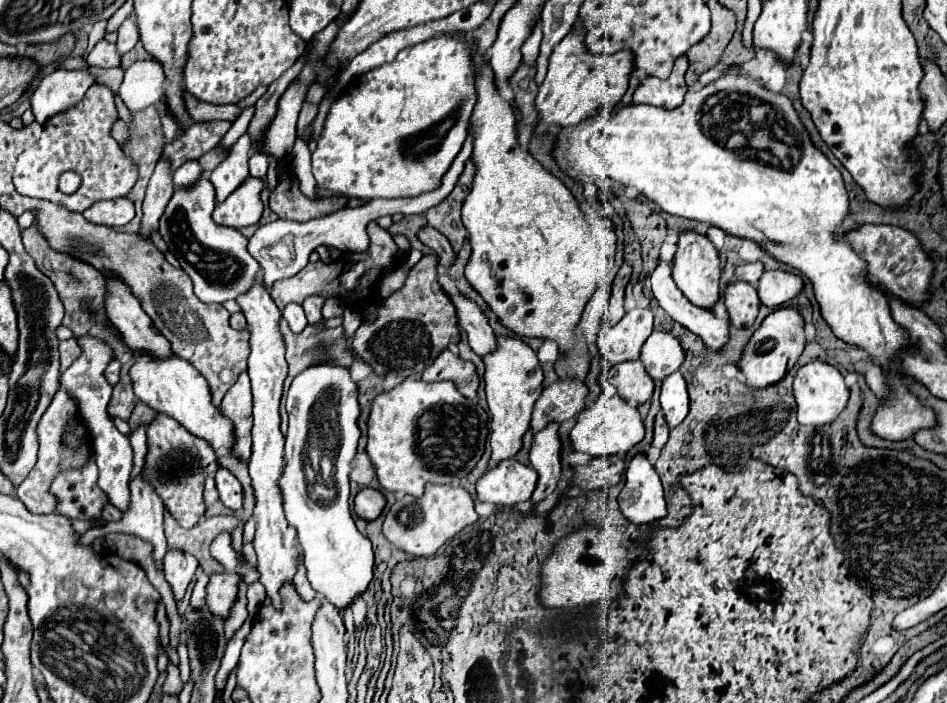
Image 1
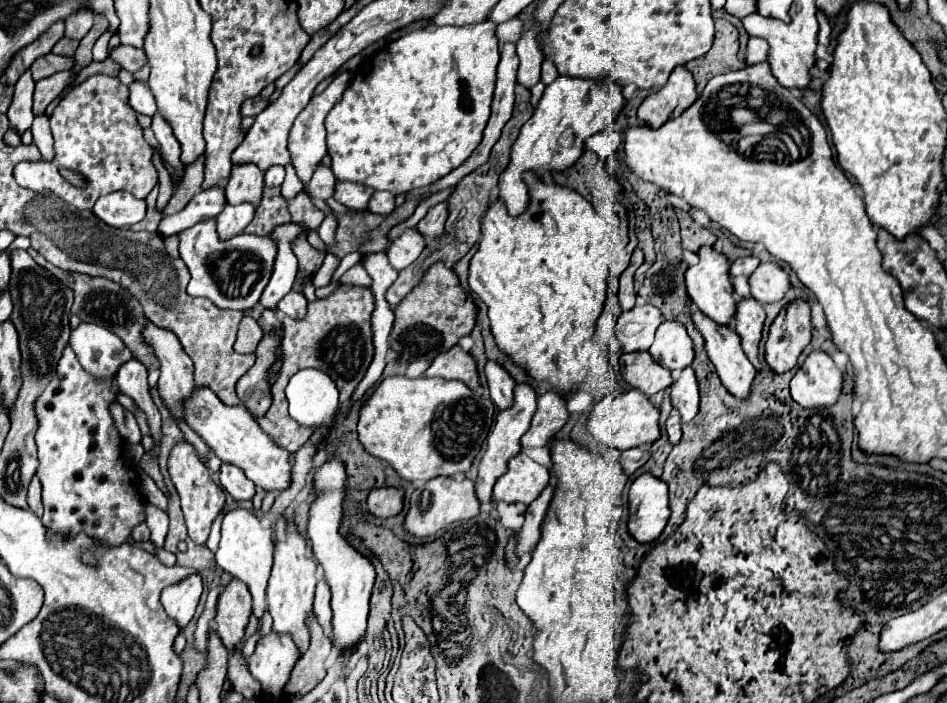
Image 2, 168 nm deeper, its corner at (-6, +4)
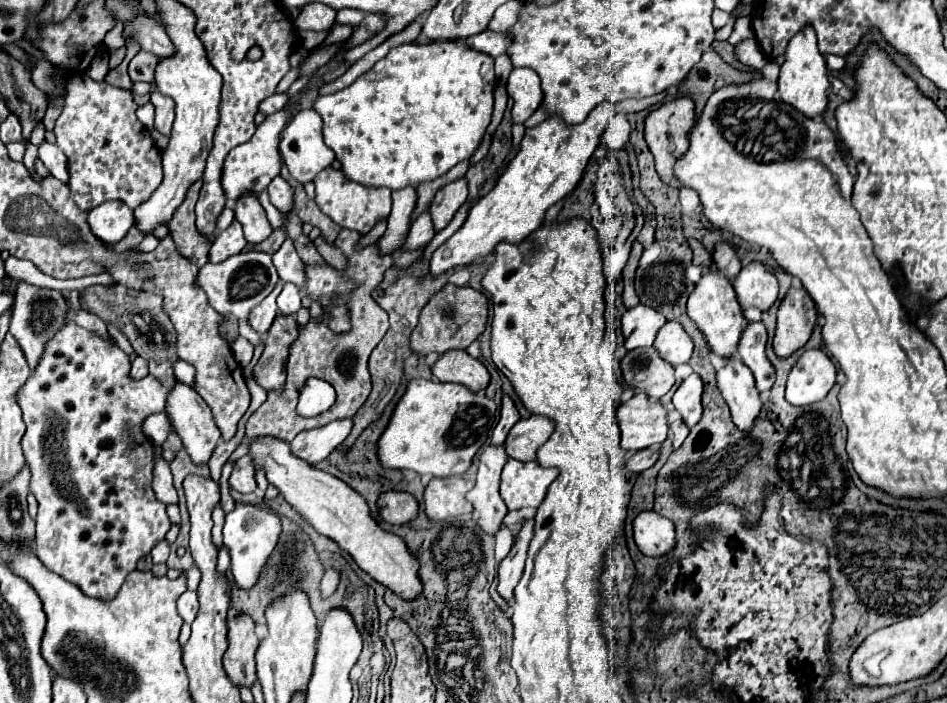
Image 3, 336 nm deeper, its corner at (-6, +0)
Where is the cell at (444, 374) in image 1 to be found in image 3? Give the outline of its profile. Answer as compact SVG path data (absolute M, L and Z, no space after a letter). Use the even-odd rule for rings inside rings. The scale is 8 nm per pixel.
M447 351L439 357L439 361L431 367L433 377L445 383L457 383L467 387L473 393L485 391L491 375L487 367L473 359L467 351Z

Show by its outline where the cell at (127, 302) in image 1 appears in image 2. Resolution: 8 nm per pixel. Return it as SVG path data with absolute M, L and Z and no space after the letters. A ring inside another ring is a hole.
M145 321L141 331L143 341L149 345L159 361L159 393L173 417L181 417L181 403L193 391L193 361L183 351L177 335Z

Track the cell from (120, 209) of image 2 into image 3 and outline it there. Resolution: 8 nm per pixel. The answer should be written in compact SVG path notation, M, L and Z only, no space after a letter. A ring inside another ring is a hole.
M105 201L89 211L87 223L99 241L105 245L115 245L133 225L133 209L121 201Z

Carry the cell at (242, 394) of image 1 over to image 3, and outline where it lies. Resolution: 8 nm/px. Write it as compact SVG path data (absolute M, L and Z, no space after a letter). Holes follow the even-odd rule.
M279 313L267 333L265 349L255 365L255 381L267 391L281 389L285 385L285 363L297 337L299 327L295 315Z

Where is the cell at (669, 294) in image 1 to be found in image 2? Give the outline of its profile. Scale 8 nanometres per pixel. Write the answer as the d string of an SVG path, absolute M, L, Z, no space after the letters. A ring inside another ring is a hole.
M689 303L689 313L691 313L691 319L697 327L697 331L703 335L705 339L705 351L711 359L711 363L715 365L717 369L717 375L721 379L721 383L735 395L735 397L747 397L749 389L751 389L751 381L755 377L755 369L753 365L749 363L749 359L745 357L745 351L741 349L741 339L737 337L737 333L729 327L729 325L717 325L715 321L709 321L709 317L705 317L693 303Z

